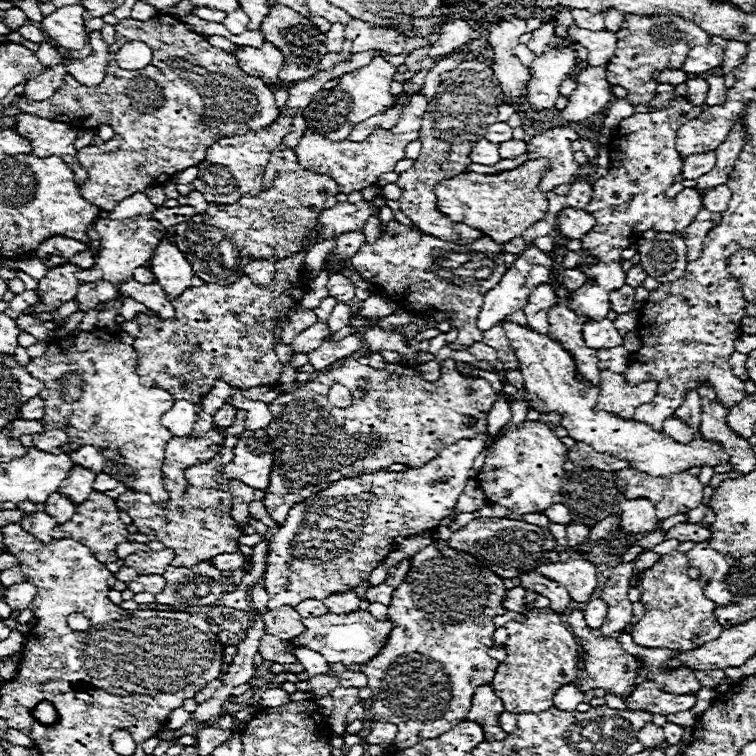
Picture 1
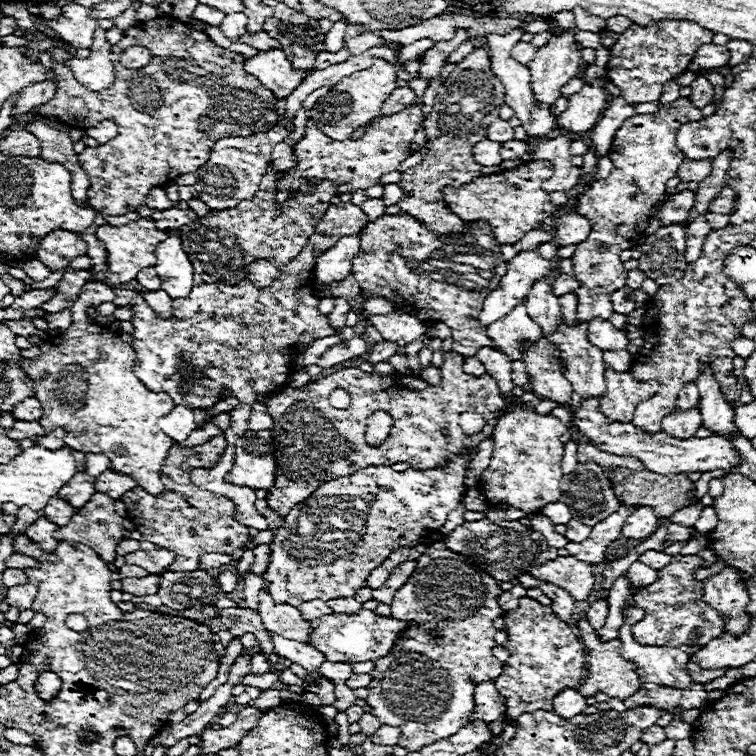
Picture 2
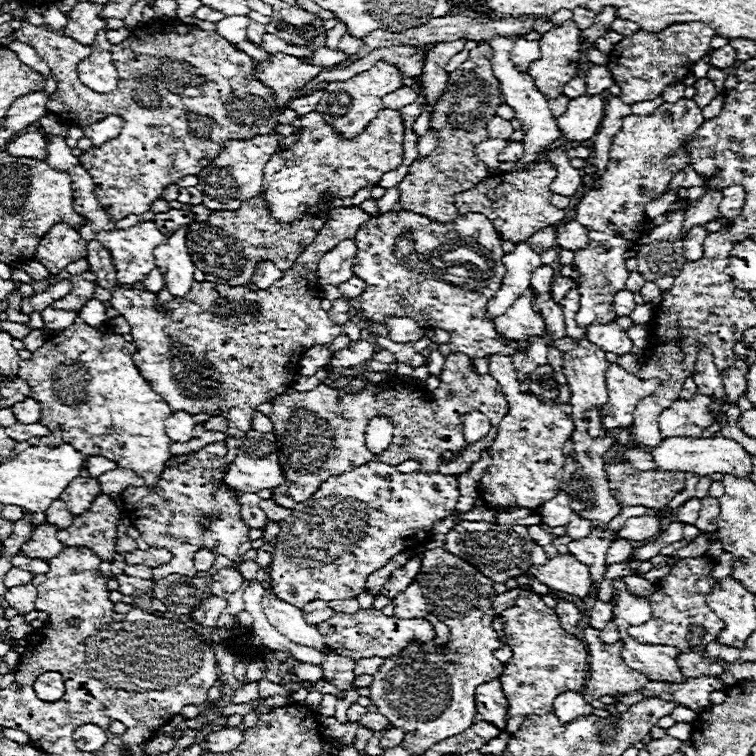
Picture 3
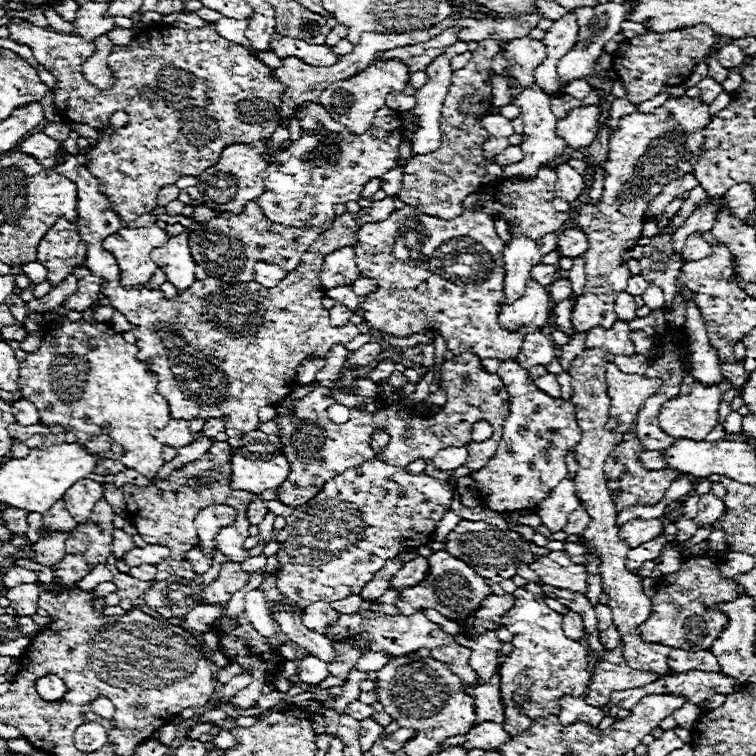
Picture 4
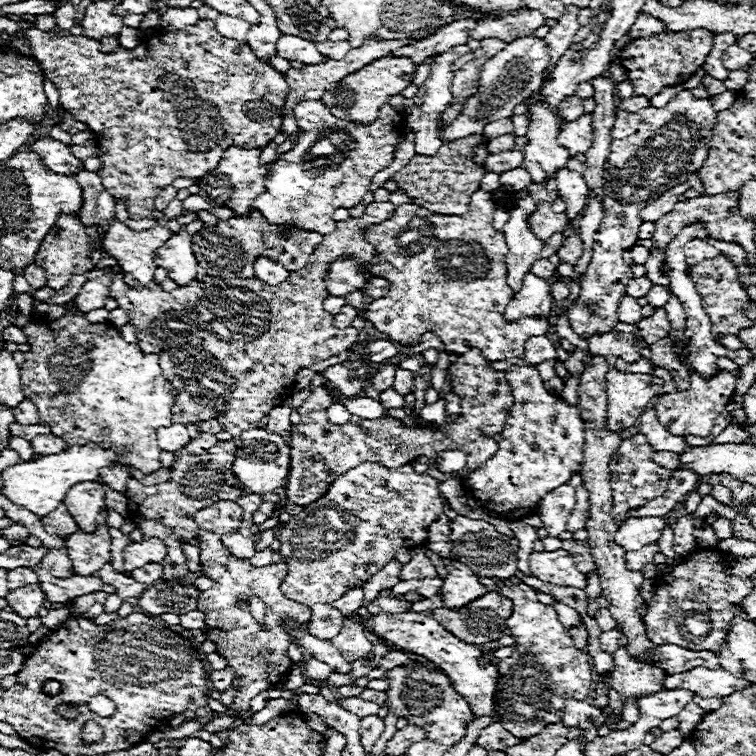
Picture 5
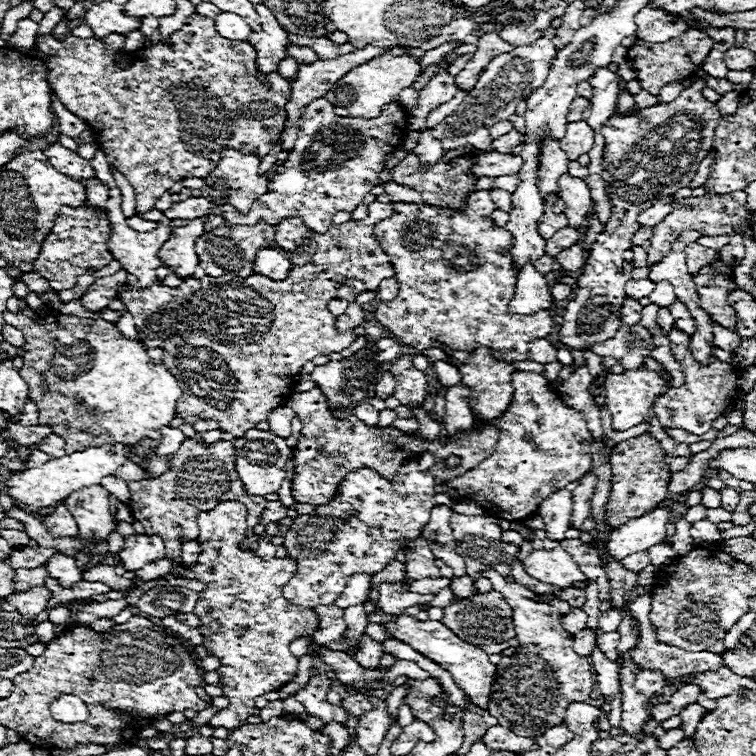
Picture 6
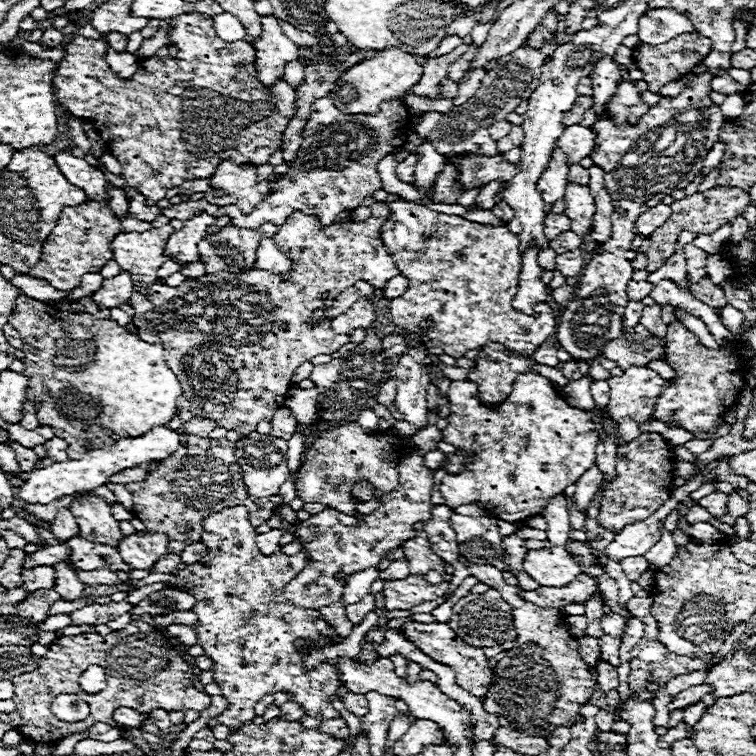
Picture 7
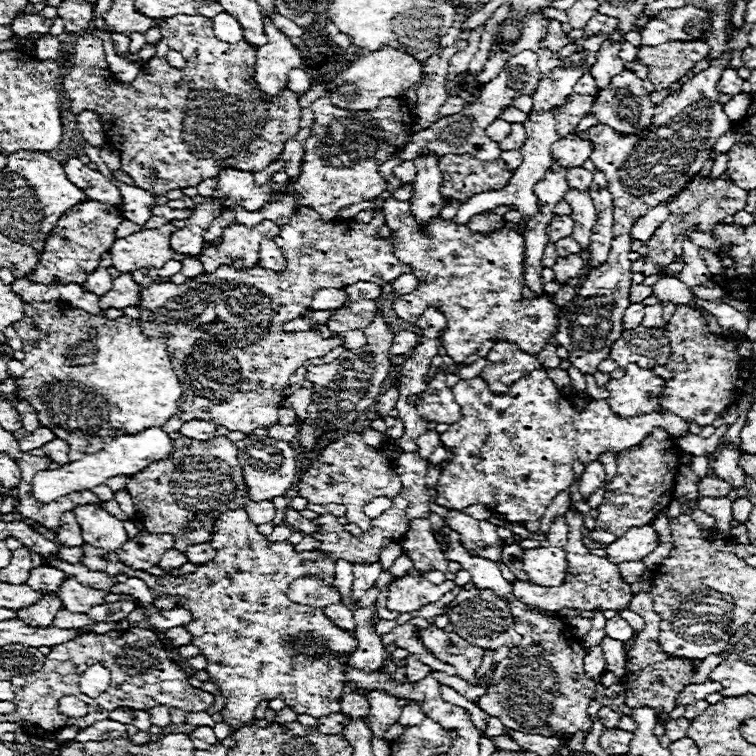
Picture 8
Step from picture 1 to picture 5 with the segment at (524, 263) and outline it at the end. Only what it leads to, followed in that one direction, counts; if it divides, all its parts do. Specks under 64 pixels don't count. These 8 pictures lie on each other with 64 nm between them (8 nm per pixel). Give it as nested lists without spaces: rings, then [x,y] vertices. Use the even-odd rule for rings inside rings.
[[[520,198],[516,206],[510,212],[510,220],[504,226],[506,234],[506,244],[508,244],[508,256],[506,256],[506,266],[508,266],[508,284],[512,286],[514,292],[520,290],[522,276],[530,270],[530,266],[540,260],[542,252],[542,240],[536,238],[530,232],[528,218],[534,214],[538,208],[536,198]]]

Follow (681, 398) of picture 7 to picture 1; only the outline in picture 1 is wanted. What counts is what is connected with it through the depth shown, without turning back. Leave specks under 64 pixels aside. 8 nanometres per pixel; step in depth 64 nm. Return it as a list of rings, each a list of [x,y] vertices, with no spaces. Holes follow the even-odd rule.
[[[672,416],[668,420],[664,420],[664,434],[666,436],[672,436],[672,440],[680,442],[680,444],[688,444],[694,440],[694,432],[692,426],[688,426],[686,422],[682,422],[678,416]]]

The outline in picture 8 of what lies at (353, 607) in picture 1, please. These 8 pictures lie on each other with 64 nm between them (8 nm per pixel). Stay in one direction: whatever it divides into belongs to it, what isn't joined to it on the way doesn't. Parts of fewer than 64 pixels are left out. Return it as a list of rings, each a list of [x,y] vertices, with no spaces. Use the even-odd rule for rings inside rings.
[[[380,560],[372,562],[372,564],[356,564],[354,566],[354,584],[352,584],[352,598],[360,600],[364,596],[364,592],[378,580],[382,572],[382,564]]]

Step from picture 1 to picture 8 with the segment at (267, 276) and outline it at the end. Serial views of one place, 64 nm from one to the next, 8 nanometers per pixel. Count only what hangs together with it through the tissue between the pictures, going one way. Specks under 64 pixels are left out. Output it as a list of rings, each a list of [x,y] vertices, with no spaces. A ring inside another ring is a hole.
[[[264,240],[260,244],[260,262],[258,262],[258,266],[268,268],[268,270],[274,270],[274,272],[284,270],[286,260],[284,260],[284,256],[282,256],[282,252],[276,246],[274,240]]]

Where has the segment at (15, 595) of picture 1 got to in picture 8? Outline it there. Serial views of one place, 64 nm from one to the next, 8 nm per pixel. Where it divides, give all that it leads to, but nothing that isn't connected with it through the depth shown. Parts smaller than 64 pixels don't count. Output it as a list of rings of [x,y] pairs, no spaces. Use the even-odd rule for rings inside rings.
[[[46,594],[38,604],[34,604],[32,608],[22,608],[20,612],[16,612],[16,616],[32,628],[46,628],[54,622],[58,610],[62,610],[60,598],[56,594]]]

